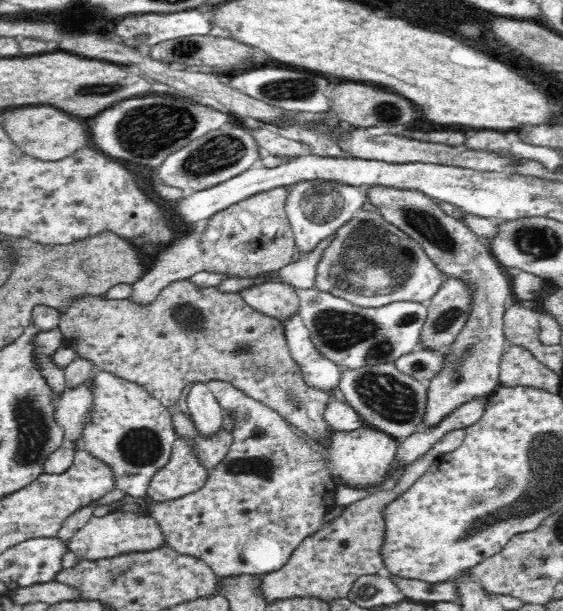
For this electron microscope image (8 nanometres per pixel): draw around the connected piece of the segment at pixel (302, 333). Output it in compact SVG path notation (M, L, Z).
M297 312L282 323L291 356L301 367L307 384L331 393L341 378L340 365L319 352Z

